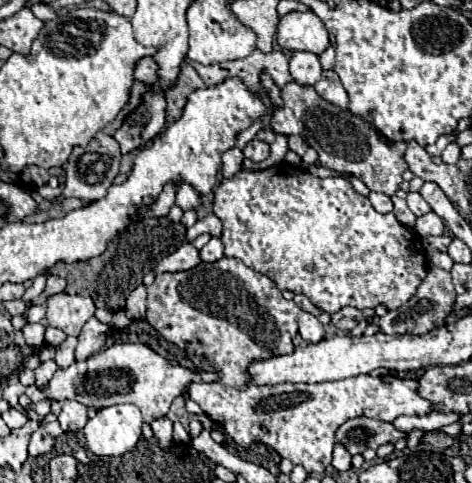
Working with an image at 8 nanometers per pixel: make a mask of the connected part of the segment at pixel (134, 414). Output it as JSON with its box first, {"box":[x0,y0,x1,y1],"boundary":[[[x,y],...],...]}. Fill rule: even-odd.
{"box":[84,405,142,455],"boundary":[[[136,405],[100,409],[84,427],[86,449],[94,455],[124,455],[142,437],[142,415]]]}

